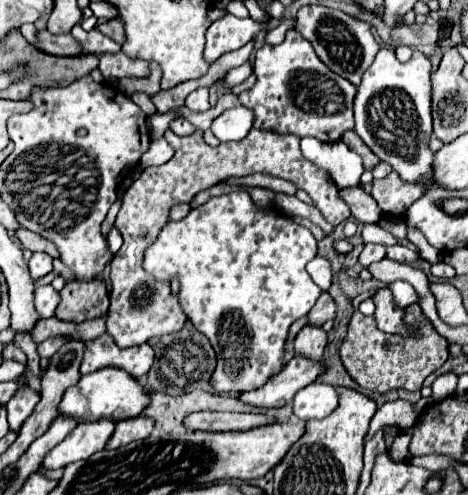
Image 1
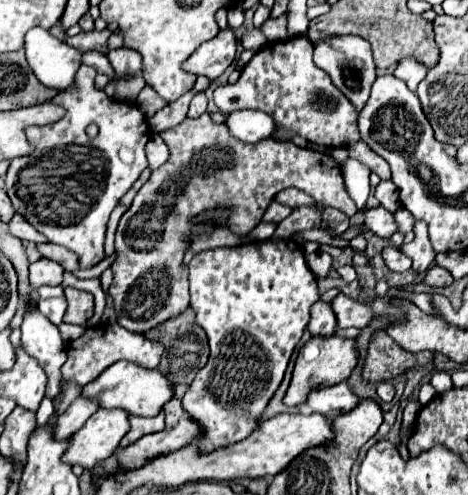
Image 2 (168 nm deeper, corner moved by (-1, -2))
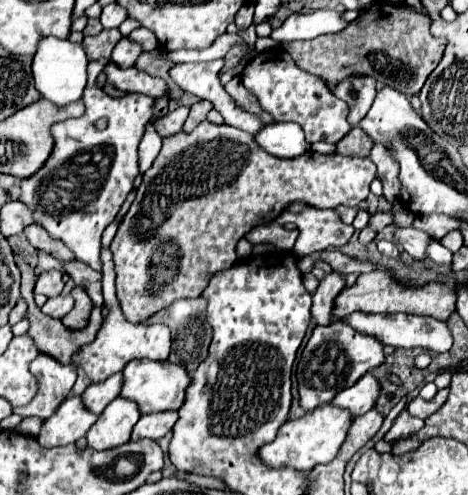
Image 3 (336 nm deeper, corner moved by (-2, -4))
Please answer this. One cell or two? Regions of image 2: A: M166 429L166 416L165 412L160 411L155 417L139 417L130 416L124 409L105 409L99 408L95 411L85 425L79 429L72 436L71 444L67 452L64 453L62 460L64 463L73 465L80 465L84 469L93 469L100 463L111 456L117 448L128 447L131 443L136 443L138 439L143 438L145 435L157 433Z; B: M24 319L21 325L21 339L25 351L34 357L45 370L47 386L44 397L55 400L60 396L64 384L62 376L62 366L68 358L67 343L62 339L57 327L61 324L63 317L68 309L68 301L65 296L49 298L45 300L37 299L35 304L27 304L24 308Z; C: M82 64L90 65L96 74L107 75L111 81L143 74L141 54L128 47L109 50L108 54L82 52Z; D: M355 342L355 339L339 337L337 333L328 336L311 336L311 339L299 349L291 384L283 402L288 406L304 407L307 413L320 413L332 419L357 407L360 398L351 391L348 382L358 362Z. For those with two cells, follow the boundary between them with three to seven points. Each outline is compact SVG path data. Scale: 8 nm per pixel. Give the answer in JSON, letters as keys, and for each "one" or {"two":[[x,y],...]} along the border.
{"A":{"two":[[129,415],[129,428],[120,439],[120,447]]},"B":{"two":[[35,304],[35,307],[56,325]]},"C":{"two":[[107,54],[106,57],[113,70],[122,77]]},"D":{"two":[[347,380],[313,390],[307,396],[304,407]]}}

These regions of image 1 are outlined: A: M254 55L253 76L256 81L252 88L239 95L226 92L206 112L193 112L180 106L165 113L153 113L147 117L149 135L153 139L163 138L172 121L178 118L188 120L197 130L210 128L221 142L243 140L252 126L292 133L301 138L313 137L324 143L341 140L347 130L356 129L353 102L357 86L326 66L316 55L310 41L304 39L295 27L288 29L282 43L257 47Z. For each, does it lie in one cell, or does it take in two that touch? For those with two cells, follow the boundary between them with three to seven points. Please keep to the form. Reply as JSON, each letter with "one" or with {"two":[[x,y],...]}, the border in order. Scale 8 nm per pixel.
{"A":{"two":[[253,125],[252,113],[245,106],[234,106],[219,113],[210,122],[210,127]]}}

